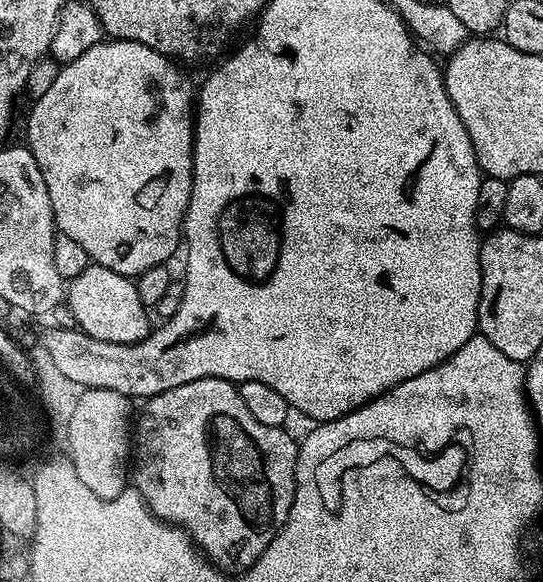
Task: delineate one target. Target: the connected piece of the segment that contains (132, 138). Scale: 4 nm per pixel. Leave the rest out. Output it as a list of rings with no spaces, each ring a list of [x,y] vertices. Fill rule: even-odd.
[[[107,38],[101,43],[92,45],[92,49],[88,49],[85,53],[80,53],[80,57],[76,57],[76,61],[68,61],[61,64],[56,73],[56,81],[52,81],[50,88],[40,98],[33,100],[32,103],[34,108],[30,111],[30,121],[26,125],[26,139],[24,139],[24,143],[25,146],[29,147],[32,157],[36,157],[36,165],[40,165],[40,173],[44,173],[44,185],[48,185],[48,201],[52,201],[55,228],[61,234],[73,237],[84,248],[84,253],[88,253],[91,264],[103,267],[104,269],[112,269],[112,273],[137,277],[156,265],[161,263],[169,264],[171,262],[170,258],[177,251],[179,254],[180,244],[184,239],[186,210],[188,209],[188,201],[192,193],[192,181],[194,180],[194,120],[192,118],[192,87],[190,91],[190,83],[178,72],[178,67],[179,64],[175,60],[167,59],[165,55],[160,54],[156,49],[148,49],[148,45],[140,45],[136,41],[128,41],[127,39]]]

